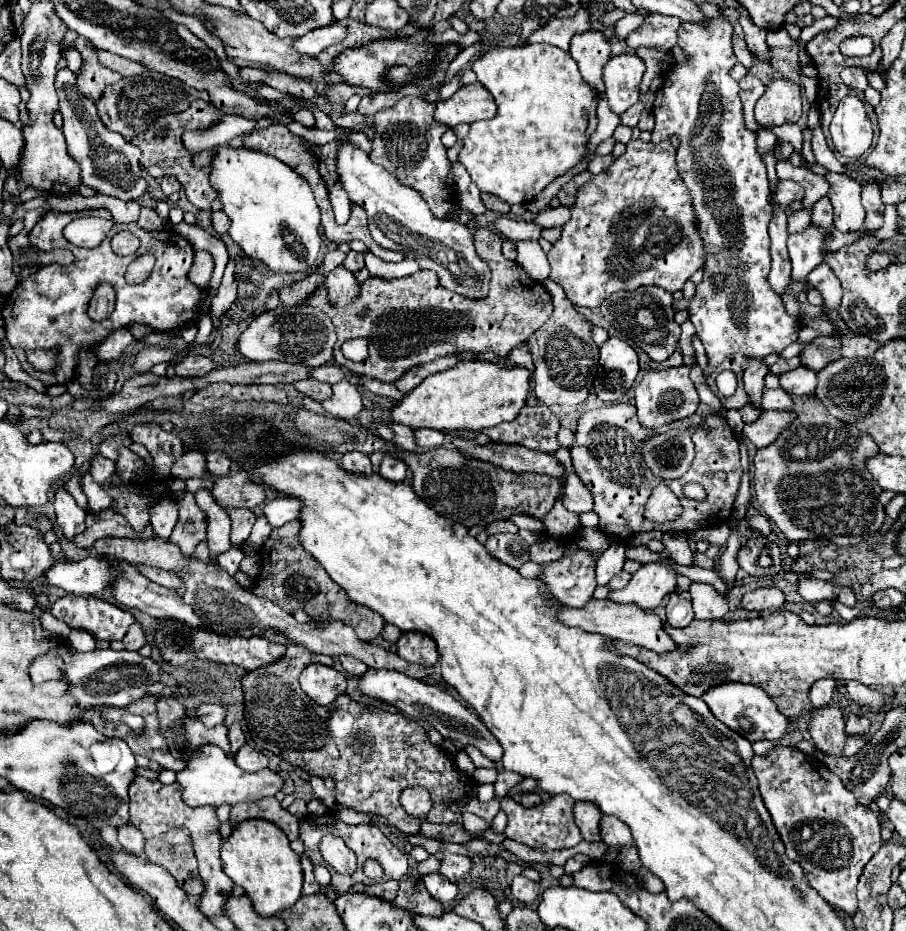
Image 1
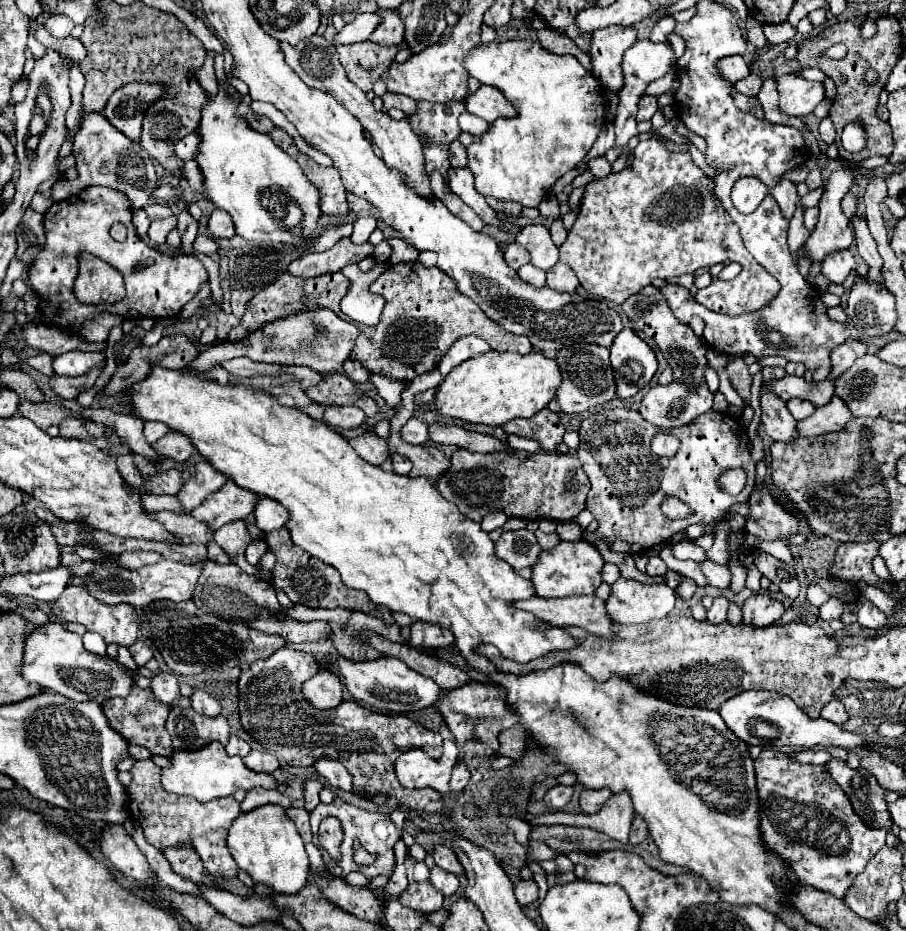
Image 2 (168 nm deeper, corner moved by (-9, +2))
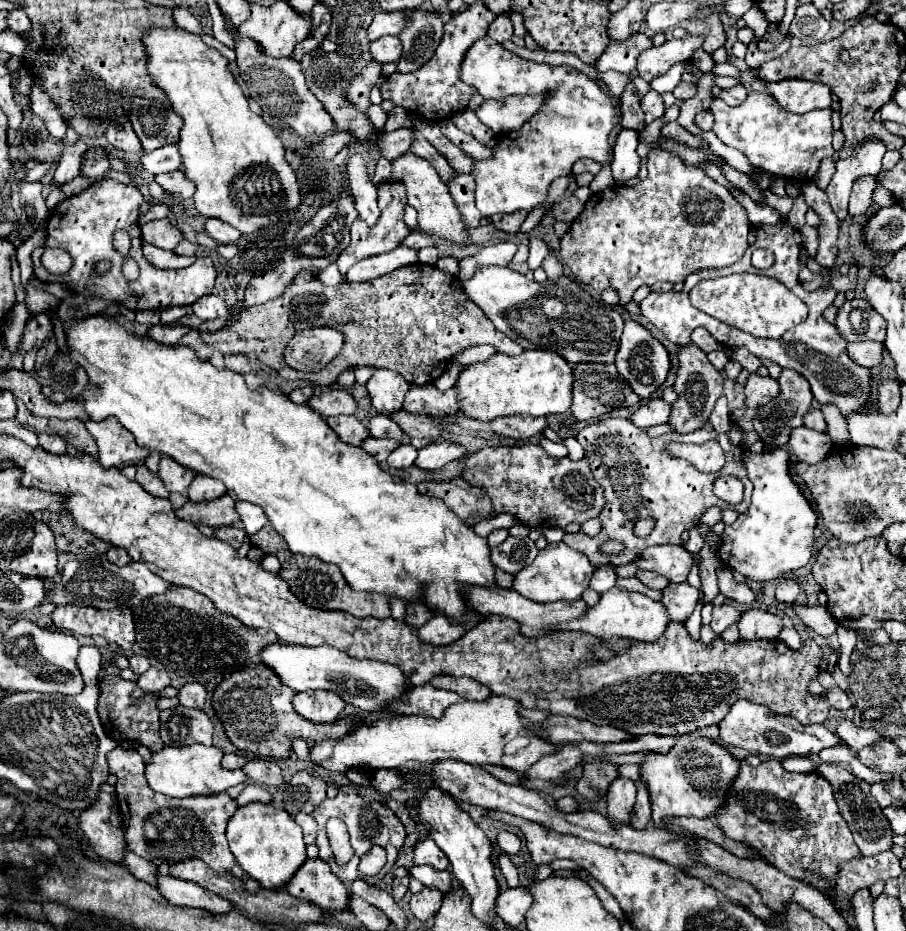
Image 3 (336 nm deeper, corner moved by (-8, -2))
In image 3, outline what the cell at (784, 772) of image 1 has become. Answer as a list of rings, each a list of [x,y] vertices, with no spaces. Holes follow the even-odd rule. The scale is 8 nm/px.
[[[766,760],[756,768],[742,762],[728,804],[716,812],[716,818],[728,838],[748,844],[760,860],[824,894],[836,886],[840,864],[862,856],[840,816],[828,780],[816,772],[790,774],[778,760]]]

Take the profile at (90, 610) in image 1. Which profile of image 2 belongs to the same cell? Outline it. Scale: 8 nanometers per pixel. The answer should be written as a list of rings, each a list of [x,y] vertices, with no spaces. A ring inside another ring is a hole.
[[[67,586],[65,592],[59,596],[59,600],[53,604],[51,612],[57,616],[59,622],[79,622],[83,624],[89,632],[97,632],[103,636],[107,644],[115,642],[119,646],[129,648],[137,640],[137,630],[139,630],[139,616],[135,606],[131,604],[119,604],[119,606],[105,606],[97,602],[93,596],[89,596],[81,586]]]

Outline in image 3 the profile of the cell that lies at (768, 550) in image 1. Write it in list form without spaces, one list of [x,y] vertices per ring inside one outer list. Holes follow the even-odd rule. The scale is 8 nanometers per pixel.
[[[780,578],[776,584],[776,600],[782,602],[794,602],[796,596],[800,594],[800,586],[792,578]]]

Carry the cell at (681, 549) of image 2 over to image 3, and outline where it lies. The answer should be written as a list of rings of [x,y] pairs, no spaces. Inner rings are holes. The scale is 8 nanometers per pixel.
[[[652,546],[646,548],[636,560],[640,570],[654,570],[670,582],[684,582],[692,568],[692,554],[684,546]]]

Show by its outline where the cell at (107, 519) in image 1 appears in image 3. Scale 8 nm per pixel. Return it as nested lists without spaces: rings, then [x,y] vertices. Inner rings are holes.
[[[220,526],[220,528],[214,528],[214,532],[216,532],[216,538],[228,542],[234,550],[240,548],[242,540],[246,538],[244,528],[238,528],[238,526]]]

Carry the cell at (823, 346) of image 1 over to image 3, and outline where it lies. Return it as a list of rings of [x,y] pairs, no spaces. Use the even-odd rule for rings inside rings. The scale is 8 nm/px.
[[[852,342],[846,346],[852,362],[874,368],[882,362],[882,342]]]

